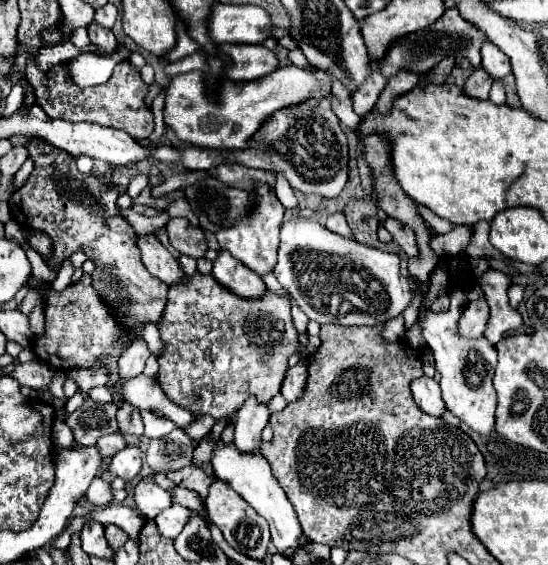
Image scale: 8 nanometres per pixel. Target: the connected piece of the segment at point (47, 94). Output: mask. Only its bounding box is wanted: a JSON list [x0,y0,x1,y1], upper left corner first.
[25,54,153,142]

